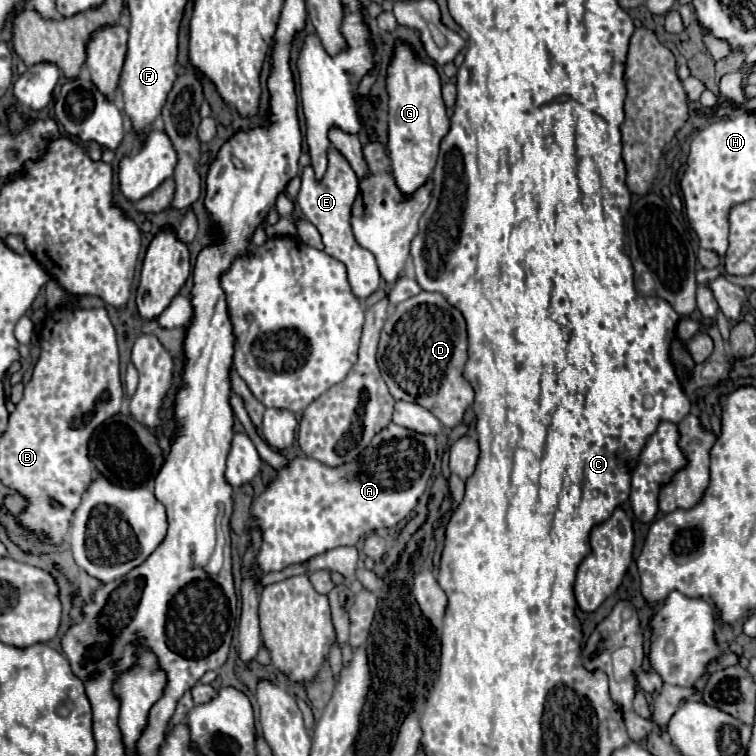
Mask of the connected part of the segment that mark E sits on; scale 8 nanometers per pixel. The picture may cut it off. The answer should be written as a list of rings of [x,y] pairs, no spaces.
[[[332,148],[332,152],[328,152],[328,168],[326,168],[326,174],[322,176],[322,180],[314,178],[314,170],[310,166],[304,166],[300,176],[302,176],[302,186],[300,186],[300,192],[296,198],[300,210],[322,234],[322,242],[326,246],[324,252],[330,254],[332,258],[340,260],[342,264],[346,264],[348,282],[352,286],[352,292],[360,300],[366,300],[378,288],[380,274],[378,274],[374,256],[354,240],[354,234],[350,228],[350,210],[352,210],[352,204],[358,194],[358,176],[352,172],[352,166],[348,164],[348,160],[344,160],[344,156],[336,148]]]

